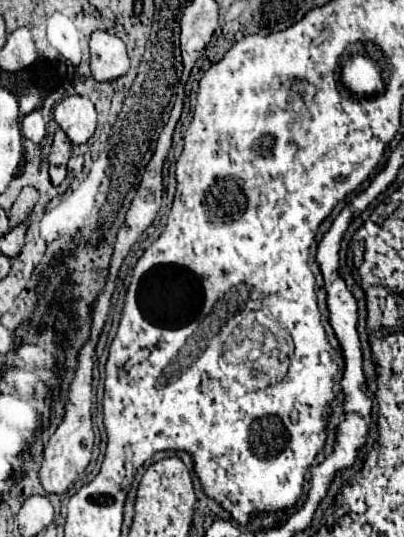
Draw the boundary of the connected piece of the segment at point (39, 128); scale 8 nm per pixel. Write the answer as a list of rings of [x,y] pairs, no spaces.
[[[33,110],[31,114],[23,116],[23,120],[21,120],[21,132],[23,132],[23,136],[27,140],[31,140],[35,144],[43,140],[43,136],[45,136],[45,120],[43,120],[39,110]]]

